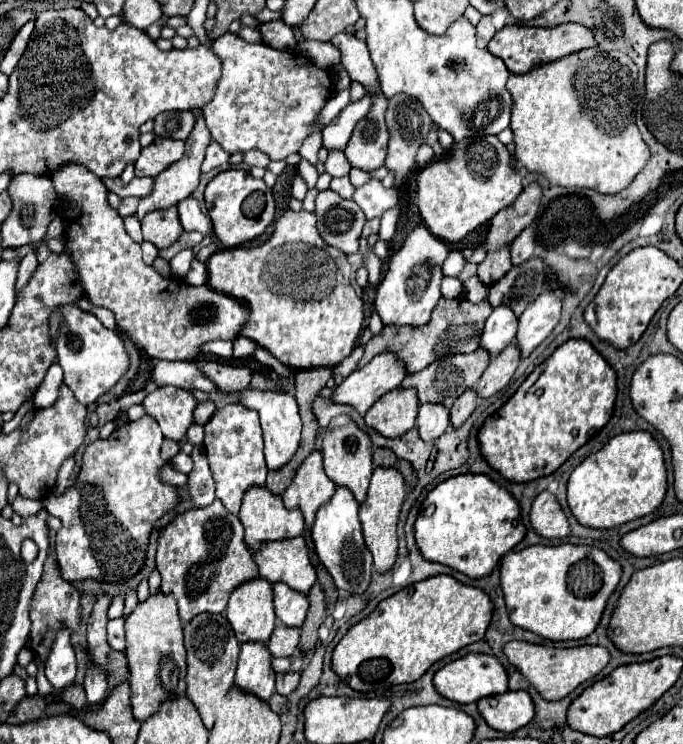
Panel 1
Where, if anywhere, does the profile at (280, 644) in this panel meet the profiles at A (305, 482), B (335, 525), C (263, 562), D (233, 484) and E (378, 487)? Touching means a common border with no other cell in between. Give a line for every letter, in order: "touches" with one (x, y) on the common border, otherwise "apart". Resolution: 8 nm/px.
A: apart
B: apart
C: apart
D: apart
E: apart

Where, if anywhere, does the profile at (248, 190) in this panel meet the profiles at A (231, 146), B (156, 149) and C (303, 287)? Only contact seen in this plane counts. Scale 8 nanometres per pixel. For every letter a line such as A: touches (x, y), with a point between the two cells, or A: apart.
A: apart
B: apart
C: touches (232, 247)

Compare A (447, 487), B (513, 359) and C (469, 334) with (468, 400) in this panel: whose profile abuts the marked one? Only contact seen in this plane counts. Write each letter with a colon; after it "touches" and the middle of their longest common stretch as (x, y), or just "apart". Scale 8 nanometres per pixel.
A: apart
B: touches (477, 393)
C: apart

